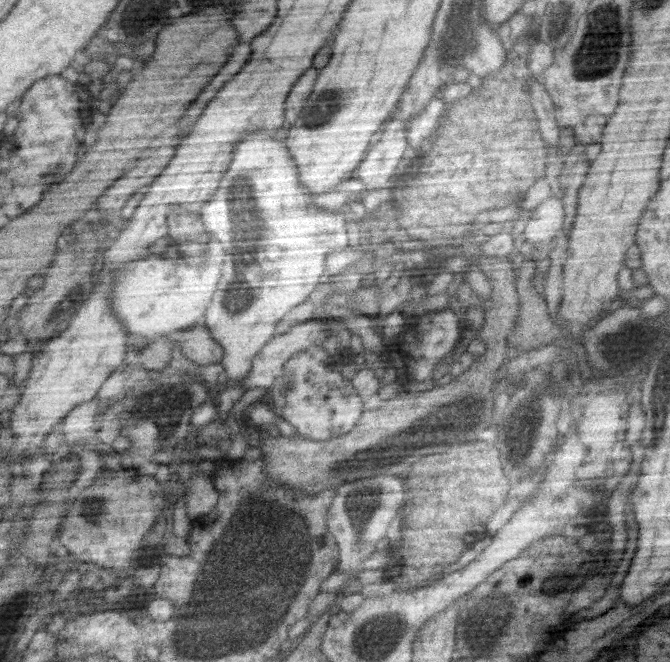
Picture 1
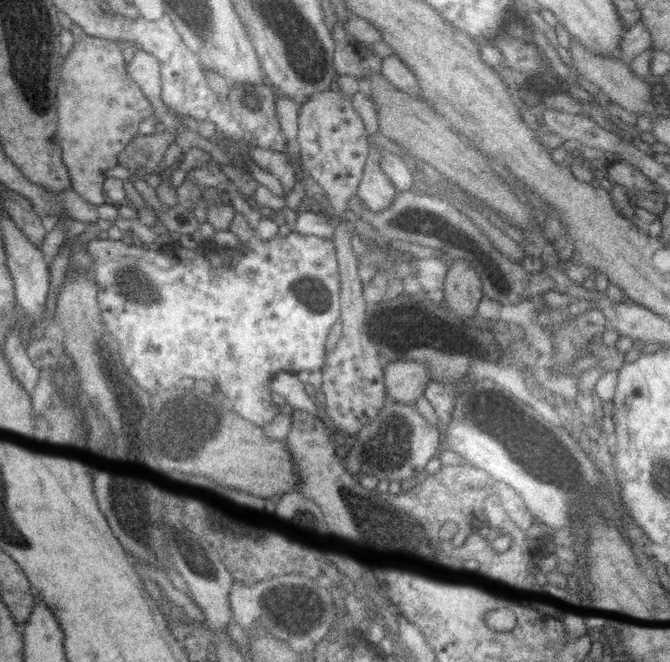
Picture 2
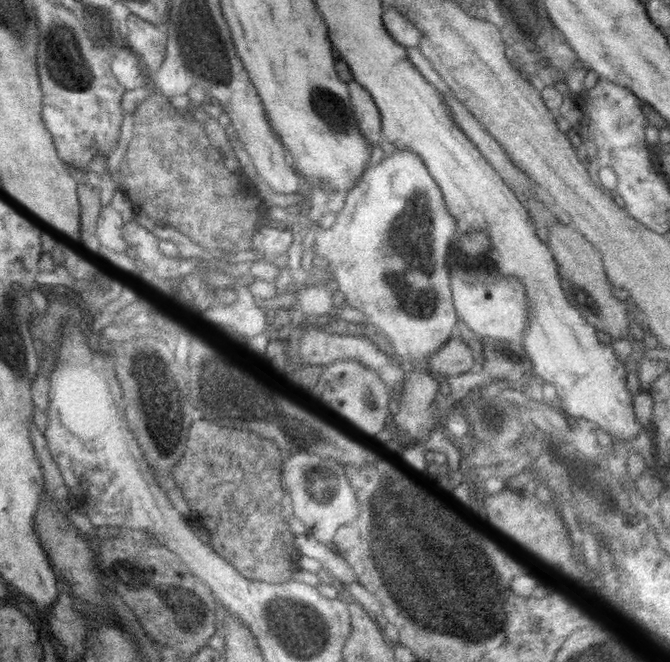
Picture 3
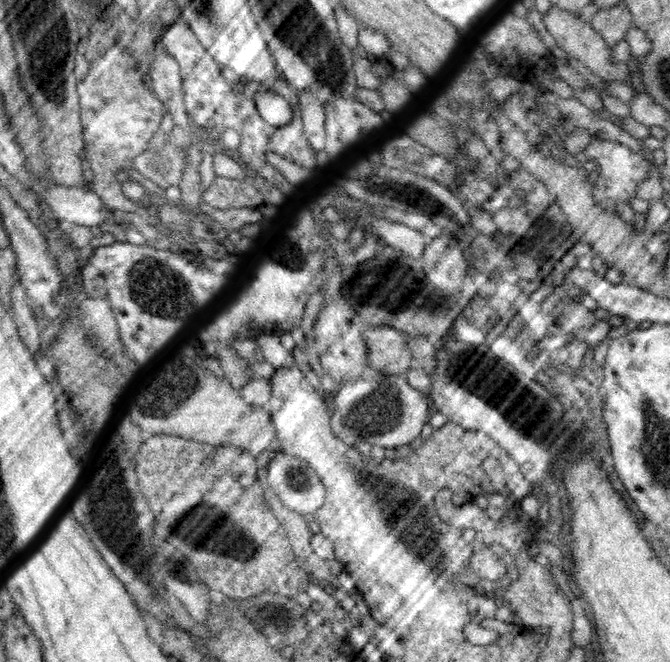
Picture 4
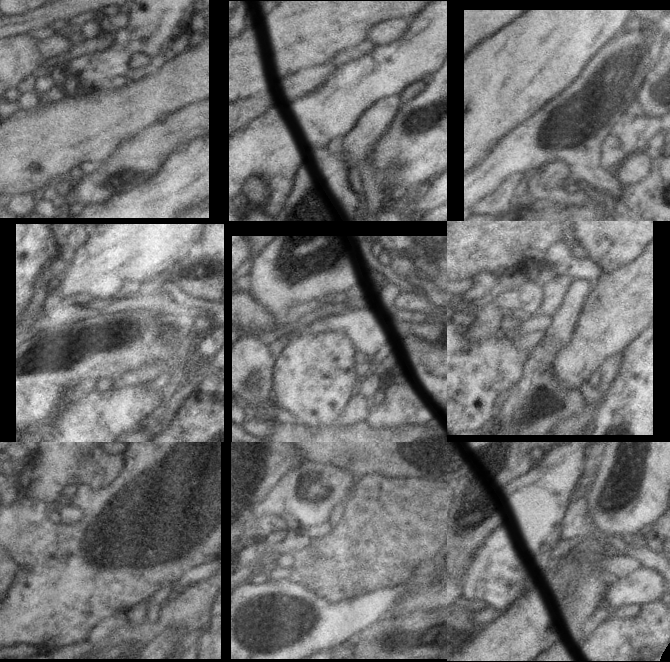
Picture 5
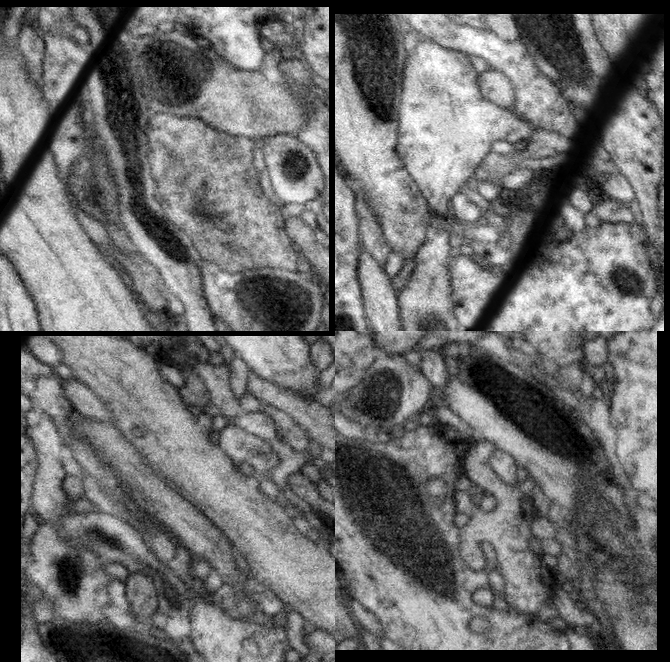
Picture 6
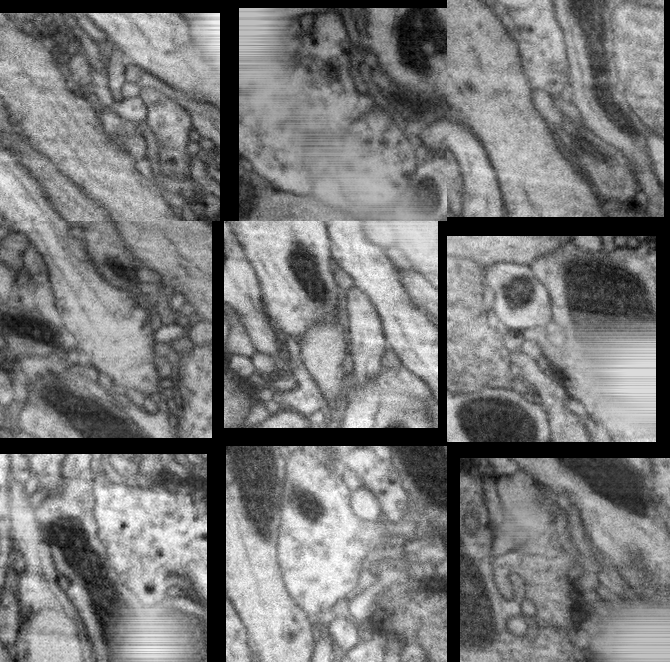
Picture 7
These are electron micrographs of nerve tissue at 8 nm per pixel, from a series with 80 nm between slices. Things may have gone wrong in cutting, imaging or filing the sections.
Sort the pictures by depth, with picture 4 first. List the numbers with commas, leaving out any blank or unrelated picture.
4, 2, 6, 7, 5, 3, 1

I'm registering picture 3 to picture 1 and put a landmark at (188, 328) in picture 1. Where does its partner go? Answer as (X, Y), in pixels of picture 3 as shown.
(474, 338)

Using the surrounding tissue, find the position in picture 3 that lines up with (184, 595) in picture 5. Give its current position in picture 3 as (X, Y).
(378, 630)

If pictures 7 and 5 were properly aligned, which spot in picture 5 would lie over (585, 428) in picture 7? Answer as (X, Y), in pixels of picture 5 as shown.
(182, 587)

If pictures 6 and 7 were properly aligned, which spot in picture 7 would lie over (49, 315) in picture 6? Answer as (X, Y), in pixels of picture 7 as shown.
(512, 205)

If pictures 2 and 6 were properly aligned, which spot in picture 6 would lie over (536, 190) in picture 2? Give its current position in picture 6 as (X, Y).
(211, 511)

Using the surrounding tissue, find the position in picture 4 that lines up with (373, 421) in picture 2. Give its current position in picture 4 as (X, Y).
(366, 385)

